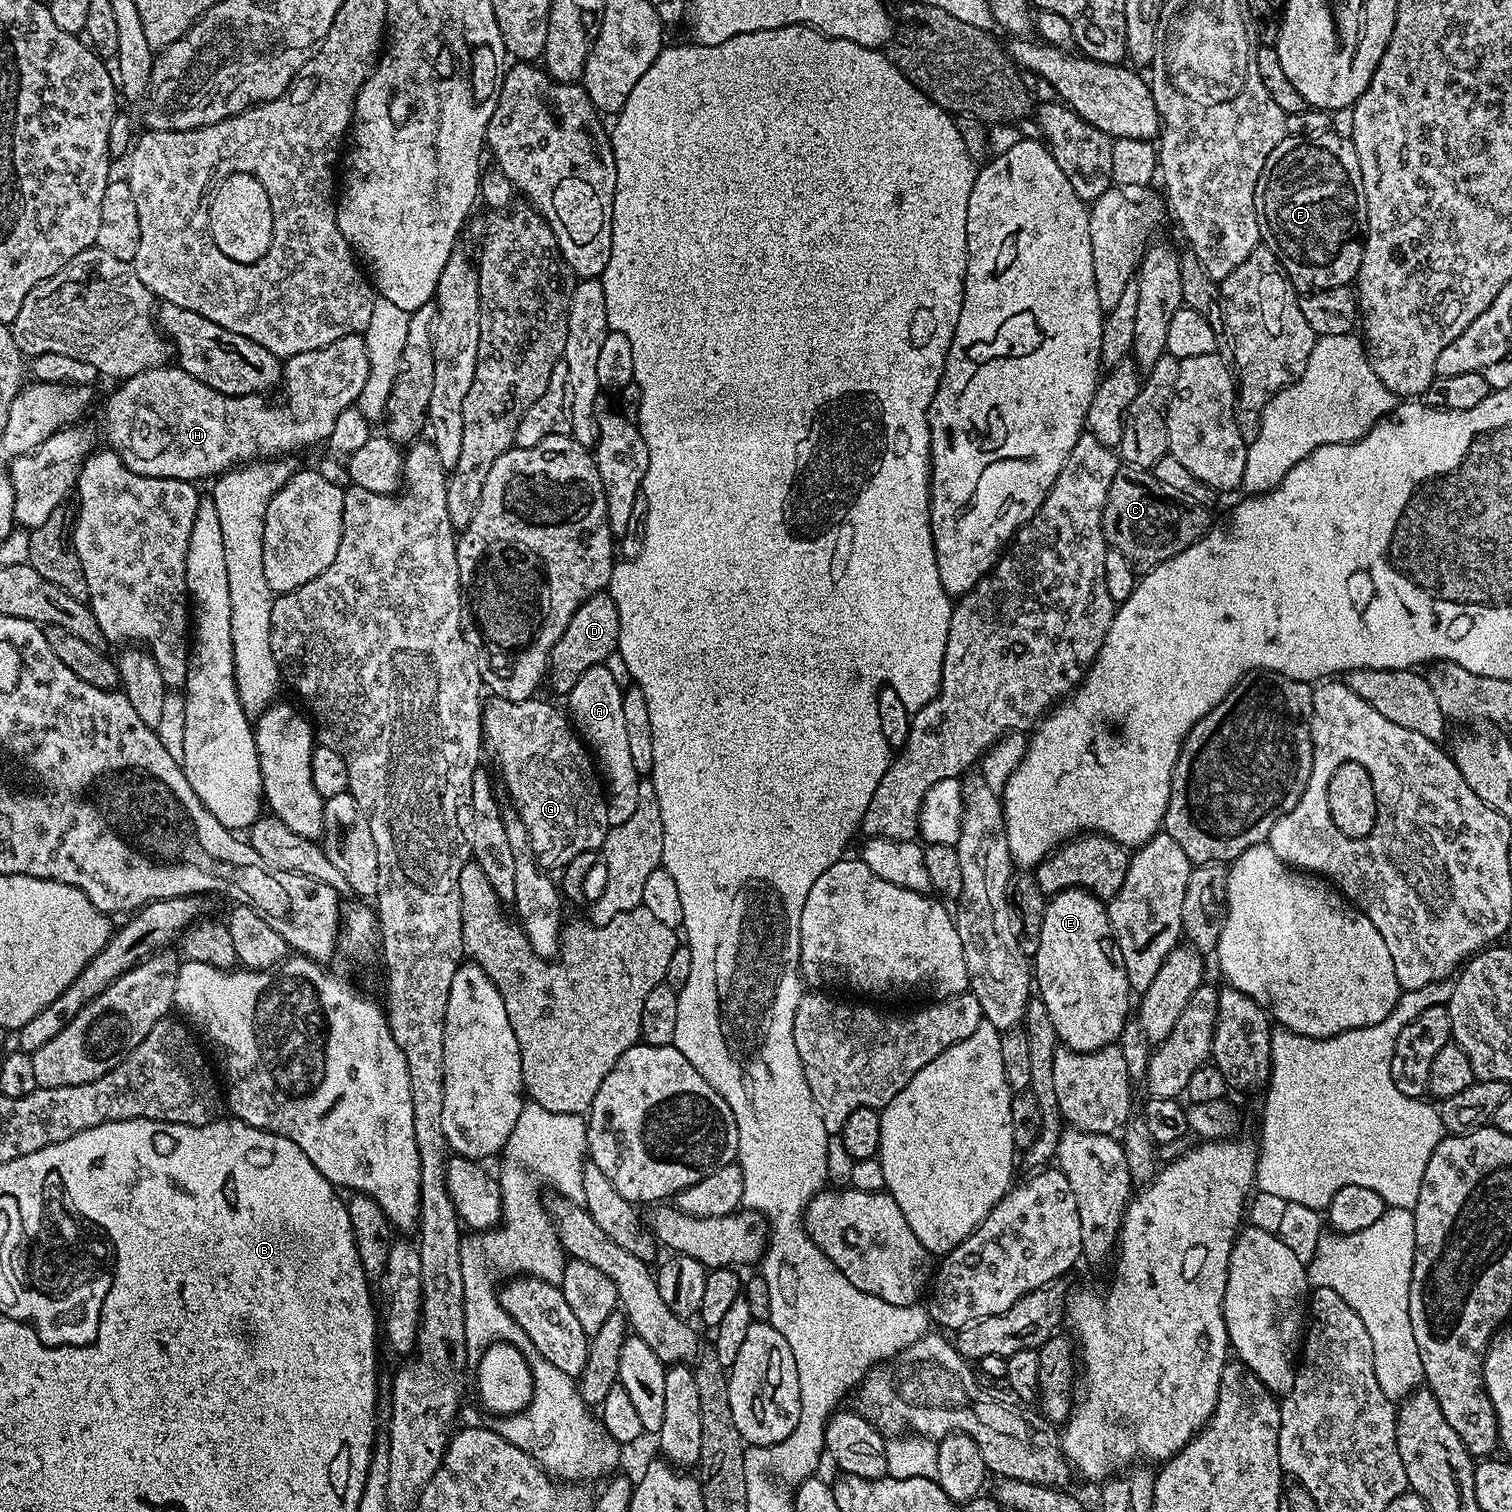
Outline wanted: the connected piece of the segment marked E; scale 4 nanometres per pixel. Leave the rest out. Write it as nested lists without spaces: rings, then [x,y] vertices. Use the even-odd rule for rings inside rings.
[[[1071,888],[1059,892],[1045,903],[1042,934],[1034,957],[1034,984],[1037,989],[1040,987],[1038,998],[1046,1002],[1056,1039],[1063,1047],[1072,1048],[1075,1052],[1093,1052],[1119,1041],[1123,1026],[1130,1019],[1128,1003],[1134,1000],[1134,993],[1126,978],[1122,950],[1118,950],[1118,942],[1112,933],[1105,901],[1083,888]]]

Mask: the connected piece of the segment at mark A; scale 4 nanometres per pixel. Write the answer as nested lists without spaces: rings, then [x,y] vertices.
[[[604,664],[586,670],[586,674],[582,674],[582,678],[578,678],[578,682],[574,682],[572,689],[566,693],[566,712],[570,717],[570,723],[580,739],[594,753],[595,763],[603,776],[602,784],[606,789],[608,801],[606,818],[609,825],[621,824],[626,822],[626,818],[633,816],[638,806],[638,786],[642,779],[642,773],[634,770],[634,762],[630,755],[622,715],[623,697],[622,684],[616,681],[615,674]]]

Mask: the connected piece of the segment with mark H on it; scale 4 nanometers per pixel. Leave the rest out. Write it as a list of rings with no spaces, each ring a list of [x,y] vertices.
[[[356,333],[354,335],[344,335],[340,339],[336,339],[335,342],[331,343],[330,346],[328,347],[319,347],[318,350],[308,350],[305,353],[301,354],[296,354],[289,356],[285,359],[285,362],[283,363],[282,366],[282,371],[281,371],[281,390],[283,392],[282,400],[278,401],[276,404],[272,405],[270,407],[270,404],[265,395],[224,395],[220,391],[214,390],[213,387],[206,386],[204,382],[200,382],[196,378],[194,378],[193,375],[188,375],[184,370],[182,370],[180,367],[174,364],[167,364],[162,367],[154,367],[151,368],[150,370],[146,370],[141,372],[140,374],[132,375],[127,377],[121,384],[123,384],[120,388],[116,389],[110,396],[110,398],[106,402],[106,406],[104,408],[104,420],[105,420],[105,428],[106,428],[106,438],[109,442],[107,444],[111,449],[116,452],[117,454],[120,455],[120,457],[123,460],[123,464],[126,465],[126,467],[136,474],[142,474],[143,477],[170,477],[174,478],[175,480],[191,480],[193,482],[198,482],[200,481],[200,478],[214,478],[218,475],[221,475],[222,473],[229,471],[232,467],[235,467],[236,465],[239,465],[241,462],[250,462],[253,460],[260,460],[263,458],[274,458],[277,456],[282,456],[288,453],[284,452],[290,452],[292,450],[296,450],[298,448],[304,448],[306,446],[310,446],[312,444],[318,443],[323,443],[328,437],[331,436],[332,430],[334,429],[334,424],[336,424],[336,420],[338,419],[338,416],[340,416],[341,412],[344,411],[344,409],[351,407],[360,397],[360,394],[364,390],[364,384],[366,382],[366,378],[369,377],[369,358],[367,356],[367,346],[365,346],[365,340],[363,338],[363,335],[360,335],[359,333]]]

